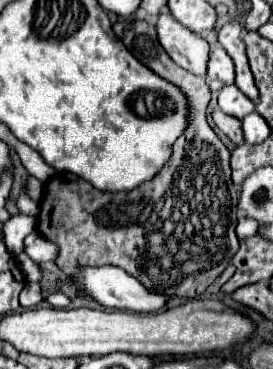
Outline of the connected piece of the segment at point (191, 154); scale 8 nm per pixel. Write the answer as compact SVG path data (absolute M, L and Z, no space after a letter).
M120 20L116 24L116 34L120 34L126 48L142 62L146 68L154 70L164 80L170 80L170 84L176 84L186 92L186 102L190 106L188 126L186 132L174 142L172 158L162 166L162 172L146 184L140 184L138 188L130 192L100 192L92 184L88 184L82 178L76 178L70 172L56 174L46 182L46 194L40 204L38 214L38 232L54 242L60 248L60 254L56 258L56 266L64 272L66 280L74 280L78 274L78 268L84 266L118 266L124 268L130 276L138 278L148 290L154 290L158 294L168 296L186 296L196 298L200 296L230 264L234 252L238 250L238 238L236 238L236 210L238 210L238 188L232 182L230 176L230 150L220 142L216 132L206 122L206 106L212 98L212 92L208 90L204 76L194 76L174 64L170 56L166 56L164 48L158 44L156 28L150 26L146 20Z

